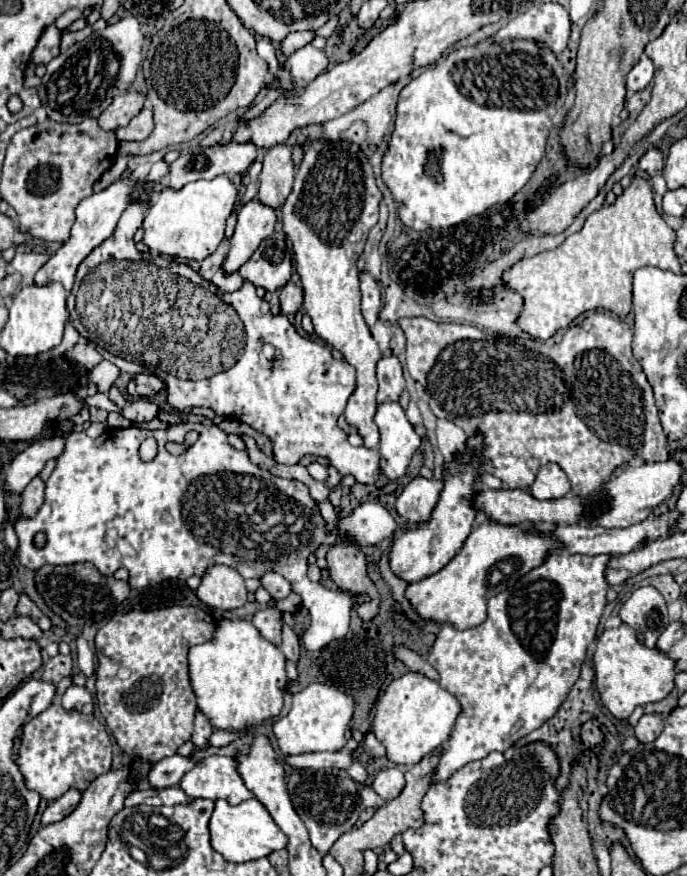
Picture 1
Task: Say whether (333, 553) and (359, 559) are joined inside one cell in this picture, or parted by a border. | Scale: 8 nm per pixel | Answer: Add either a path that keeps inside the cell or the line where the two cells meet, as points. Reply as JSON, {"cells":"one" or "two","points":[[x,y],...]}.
{"cells":"one","points":[[351,561]]}

